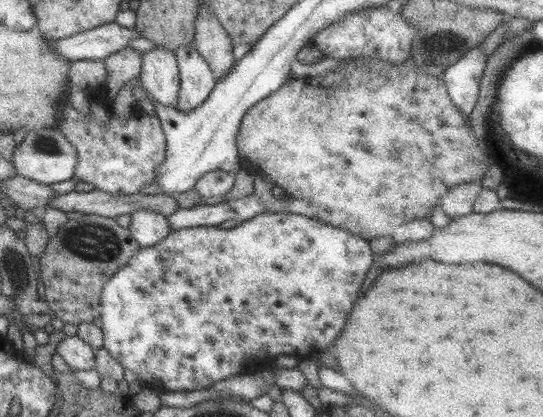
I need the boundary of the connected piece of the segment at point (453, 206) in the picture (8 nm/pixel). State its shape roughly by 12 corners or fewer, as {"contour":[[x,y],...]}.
{"contour":[[480,181],[454,186],[440,197],[451,219],[473,212]]}

